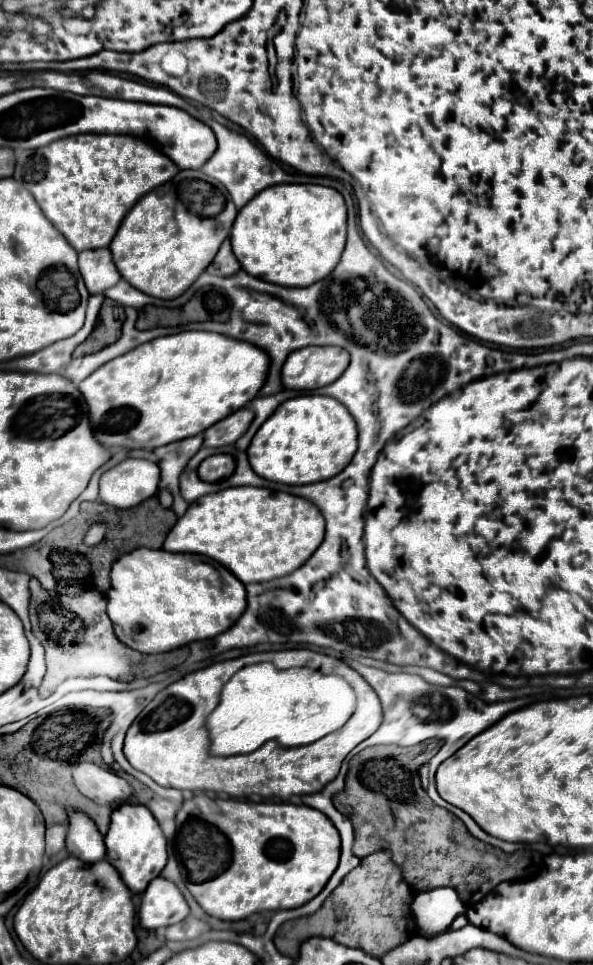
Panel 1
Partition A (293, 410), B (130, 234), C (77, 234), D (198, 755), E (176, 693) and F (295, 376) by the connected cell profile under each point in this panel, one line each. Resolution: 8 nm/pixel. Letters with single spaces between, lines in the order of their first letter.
A
B
C
D E
F

